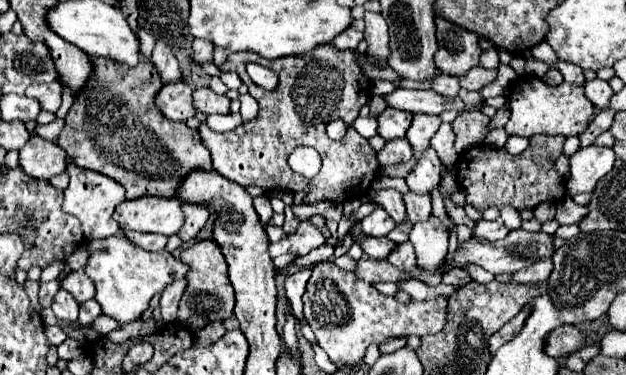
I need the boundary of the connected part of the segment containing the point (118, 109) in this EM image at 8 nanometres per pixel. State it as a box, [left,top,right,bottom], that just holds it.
[55,56,213,200]

